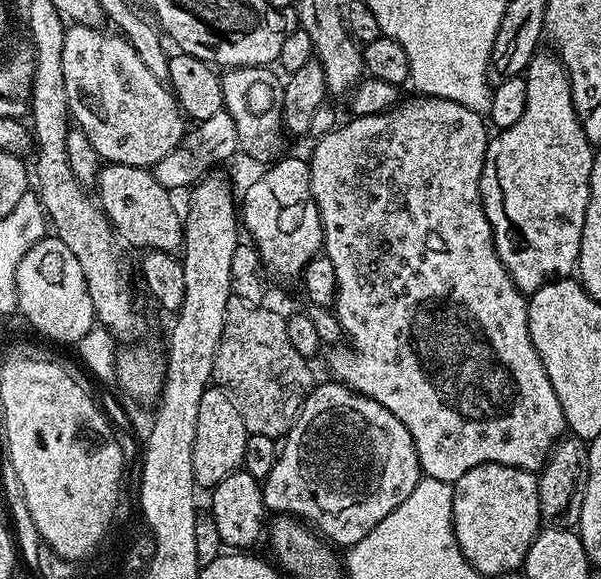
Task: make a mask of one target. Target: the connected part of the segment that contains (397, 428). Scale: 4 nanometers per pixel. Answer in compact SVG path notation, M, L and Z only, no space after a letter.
M319 382L286 432L287 445L262 483L267 512L301 519L335 548L358 544L423 478L422 466L400 417L343 383Z

